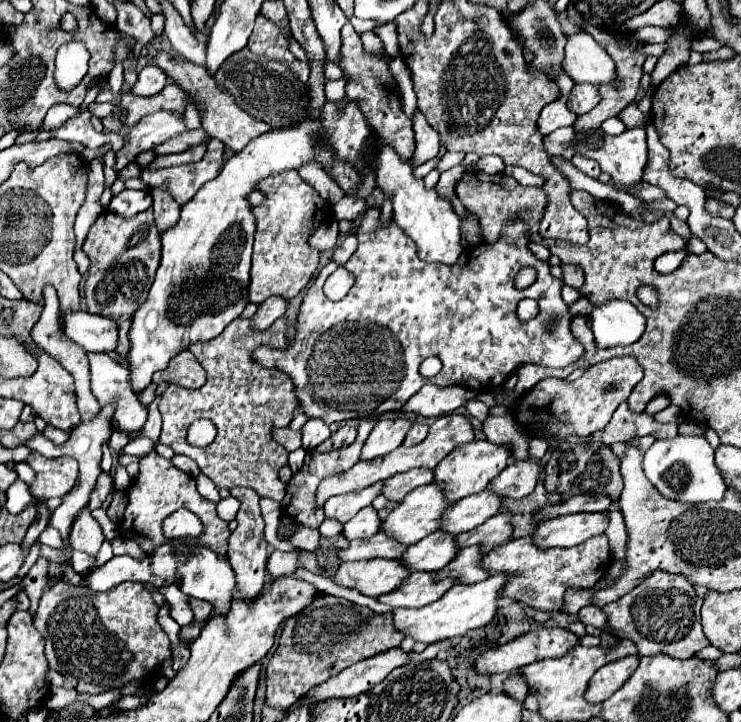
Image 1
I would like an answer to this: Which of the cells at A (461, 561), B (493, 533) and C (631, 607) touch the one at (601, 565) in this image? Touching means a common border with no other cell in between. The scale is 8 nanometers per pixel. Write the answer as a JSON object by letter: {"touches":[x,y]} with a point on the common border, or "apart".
{"A":{"touches":[484,567]},"B":{"touches":[498,545]},"C":"apart"}

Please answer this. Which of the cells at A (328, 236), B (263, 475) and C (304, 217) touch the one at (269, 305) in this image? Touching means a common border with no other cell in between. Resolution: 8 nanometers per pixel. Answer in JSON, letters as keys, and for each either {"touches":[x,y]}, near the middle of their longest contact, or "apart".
{"A":"apart","B":{"touches":[265,328]},"C":{"touches":[274,295]}}

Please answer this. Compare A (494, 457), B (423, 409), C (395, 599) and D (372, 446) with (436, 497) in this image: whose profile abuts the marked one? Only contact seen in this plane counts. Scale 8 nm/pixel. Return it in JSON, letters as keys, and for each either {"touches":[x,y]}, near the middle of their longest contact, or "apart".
{"A":{"touches":[443,491]},"B":"apart","C":"apart","D":"apart"}

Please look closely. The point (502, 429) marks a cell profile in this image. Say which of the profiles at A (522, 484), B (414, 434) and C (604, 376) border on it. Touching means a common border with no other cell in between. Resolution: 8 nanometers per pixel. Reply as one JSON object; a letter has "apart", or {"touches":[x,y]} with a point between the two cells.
{"A":{"touches":[521,458]},"B":"apart","C":{"touches":[517,424]}}

